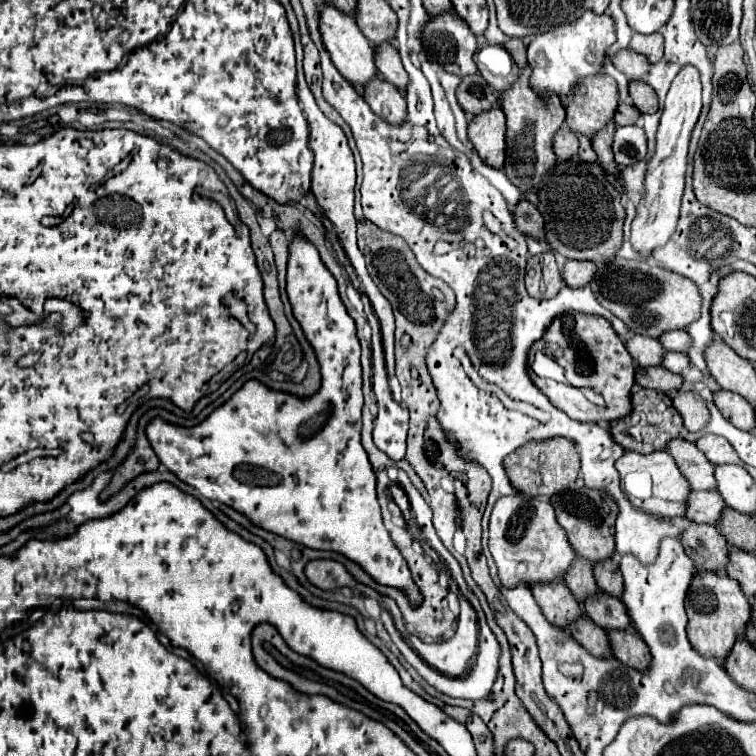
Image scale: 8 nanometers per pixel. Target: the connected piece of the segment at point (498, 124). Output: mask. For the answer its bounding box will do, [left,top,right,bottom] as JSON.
[468,109,506,169]

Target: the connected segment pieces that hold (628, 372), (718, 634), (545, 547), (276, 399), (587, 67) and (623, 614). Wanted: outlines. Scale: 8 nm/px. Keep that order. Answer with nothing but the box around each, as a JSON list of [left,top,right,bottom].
[[530,313,636,421],[686,573,752,661],[490,495,576,589],[146,233,420,605],[528,11,616,99],[584,593,632,631]]

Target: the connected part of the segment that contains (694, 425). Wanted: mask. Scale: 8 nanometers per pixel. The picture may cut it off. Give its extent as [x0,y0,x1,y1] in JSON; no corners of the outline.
[674,391,710,431]

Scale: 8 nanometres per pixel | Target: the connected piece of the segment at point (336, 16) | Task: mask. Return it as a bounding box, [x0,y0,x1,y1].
[320,5,378,89]

